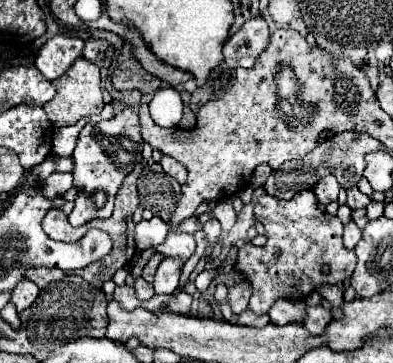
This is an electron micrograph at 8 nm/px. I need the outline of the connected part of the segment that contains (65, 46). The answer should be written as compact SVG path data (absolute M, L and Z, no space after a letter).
M56 35L48 39L36 53L34 65L48 79L54 81L66 73L66 69L82 55L84 41L70 35Z

